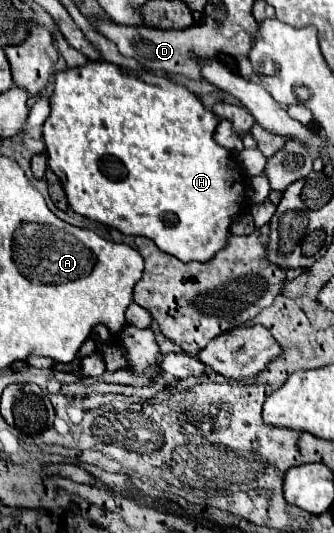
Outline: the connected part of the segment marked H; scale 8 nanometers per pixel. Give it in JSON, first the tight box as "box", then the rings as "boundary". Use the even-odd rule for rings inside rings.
{"box":[42,61,250,263],"boundary":[[[88,61],[82,67],[74,67],[74,69],[56,73],[50,107],[52,107],[50,117],[46,119],[46,123],[42,127],[44,143],[46,143],[46,151],[48,151],[48,165],[60,177],[64,191],[68,195],[68,203],[78,215],[88,217],[98,223],[104,223],[108,227],[114,227],[124,235],[148,237],[160,247],[160,251],[180,259],[182,263],[190,263],[190,261],[206,263],[208,259],[212,259],[218,251],[222,251],[228,245],[228,239],[232,235],[230,227],[236,221],[236,217],[244,211],[244,201],[246,201],[246,209],[250,207],[250,201],[246,195],[248,193],[248,185],[246,185],[248,175],[244,177],[242,165],[238,163],[234,153],[228,153],[228,149],[224,149],[224,147],[220,147],[220,143],[216,143],[214,131],[216,131],[220,119],[212,111],[208,111],[202,105],[202,101],[194,93],[190,93],[184,85],[174,83],[168,77],[158,77],[148,71],[130,71],[130,69],[118,67],[108,61]]]}

